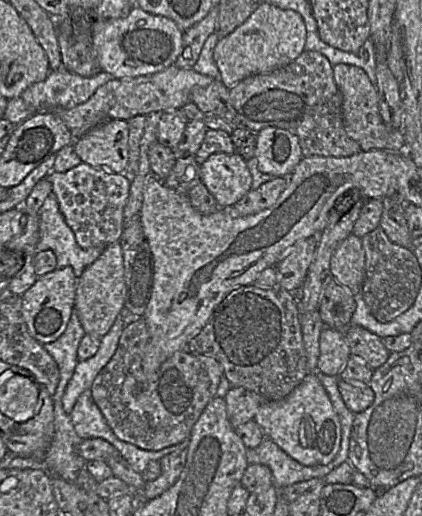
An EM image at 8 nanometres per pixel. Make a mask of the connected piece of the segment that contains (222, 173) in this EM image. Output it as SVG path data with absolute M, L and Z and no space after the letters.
M236 152L213 153L201 164L200 175L219 208L229 209L251 190L247 161Z

